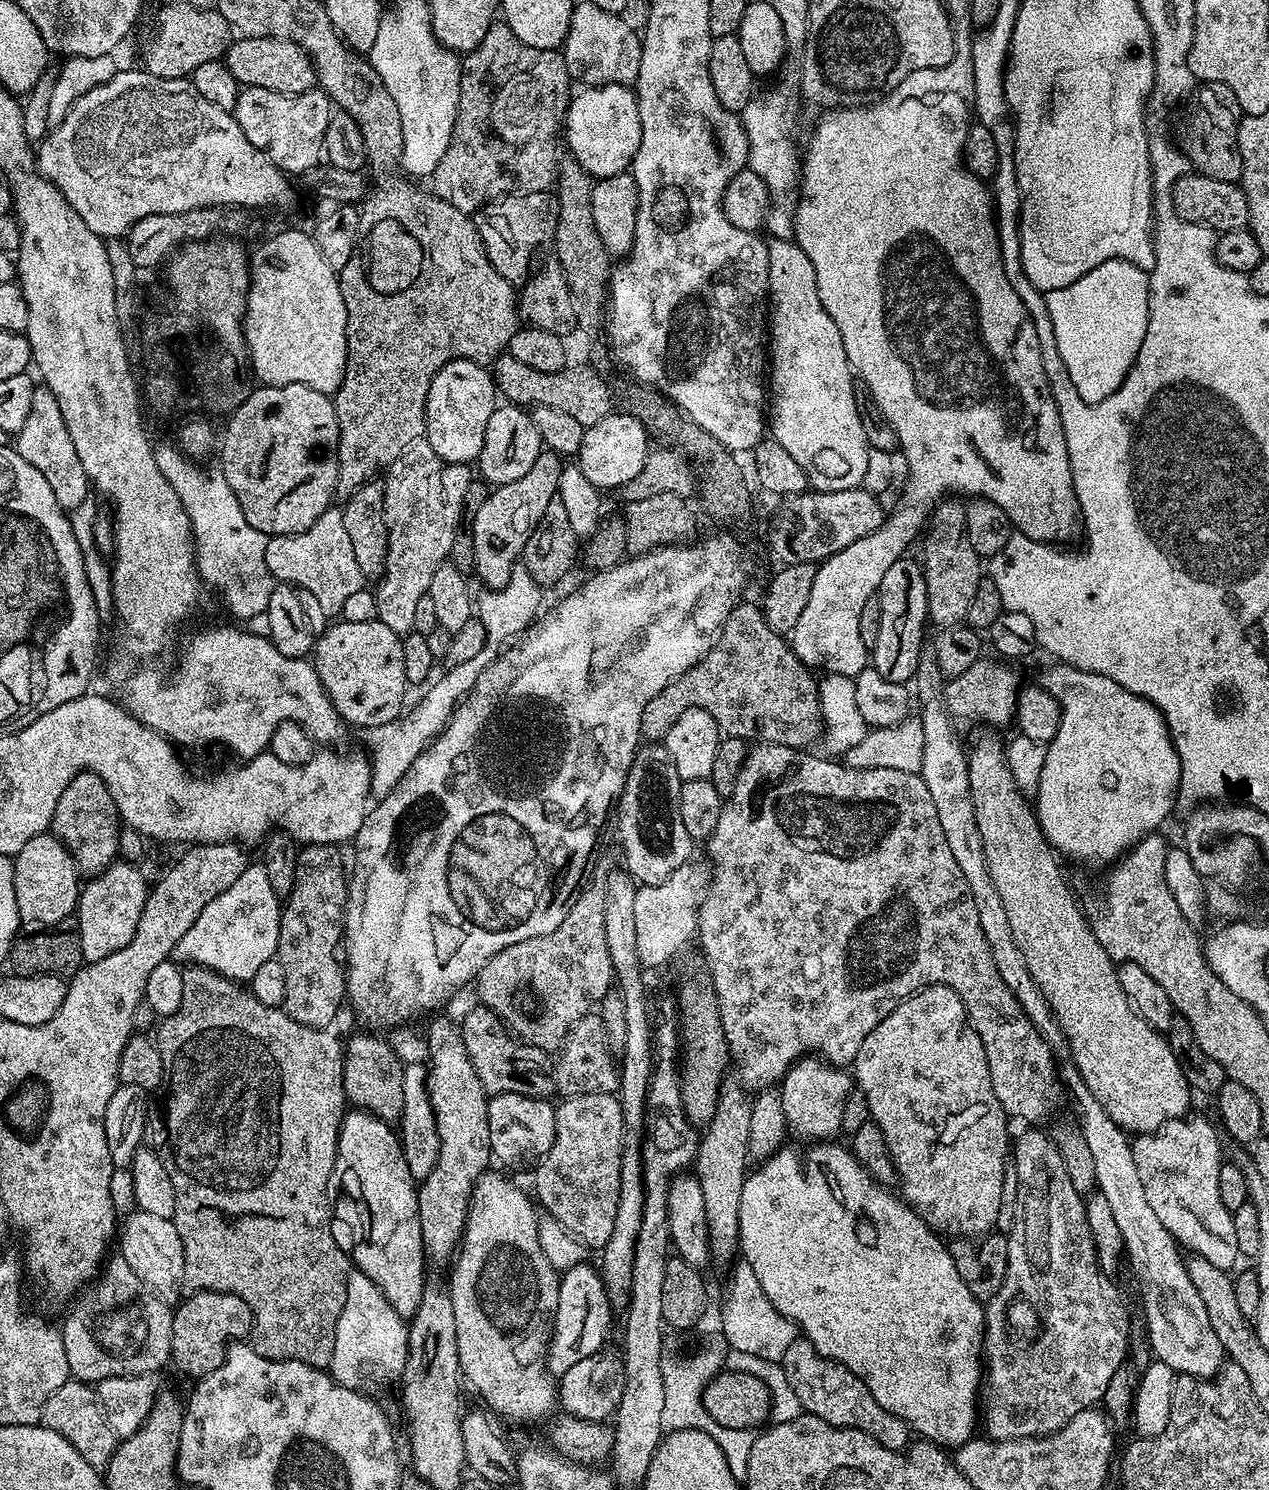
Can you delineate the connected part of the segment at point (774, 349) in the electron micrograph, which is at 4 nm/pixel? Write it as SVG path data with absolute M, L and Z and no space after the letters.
M769 239L768 245L768 299L770 305L770 436L777 440L802 466L802 470L808 476L808 483L818 492L837 492L838 490L850 490L859 488L863 482L863 475L866 474L867 456L869 452L866 434L862 430L862 422L858 414L856 397L858 395L857 385L854 383L852 365L846 358L846 346L842 346L842 334L838 326L834 324L834 318L826 312L826 306L822 306L822 298L818 298L818 278L814 275L814 266L810 258L806 258L806 250L798 247L793 239L782 240Z

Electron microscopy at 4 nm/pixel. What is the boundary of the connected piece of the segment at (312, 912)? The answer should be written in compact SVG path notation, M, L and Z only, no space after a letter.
M335 844L303 845L296 853L292 893L283 901L280 909L280 937L275 959L280 960L282 970L286 970L286 998L282 1007L290 1018L294 1018L294 1022L311 1028L328 1028L331 1020L340 1012L340 1003L343 1005L346 1000L346 972L338 959L338 949L342 944L342 909L348 901L348 880L346 864L340 861L340 852L341 849Z

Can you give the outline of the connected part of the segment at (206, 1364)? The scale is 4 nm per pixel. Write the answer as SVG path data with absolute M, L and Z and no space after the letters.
M197 1292L191 1293L192 1297L181 1299L178 1307L172 1313L172 1359L173 1365L177 1364L186 1375L199 1378L206 1374L214 1374L218 1366L226 1358L231 1344L243 1341L252 1331L252 1315L250 1306L242 1302L233 1292Z

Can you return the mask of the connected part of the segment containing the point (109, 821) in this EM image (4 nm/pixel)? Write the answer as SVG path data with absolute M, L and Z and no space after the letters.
M89 770L79 772L70 782L70 786L66 786L66 790L62 790L62 798L58 798L58 806L54 806L50 832L67 846L81 873L99 874L108 869L117 859L116 851L120 848L120 828L122 829L122 821L106 782L102 782L102 778L98 778L98 774Z

